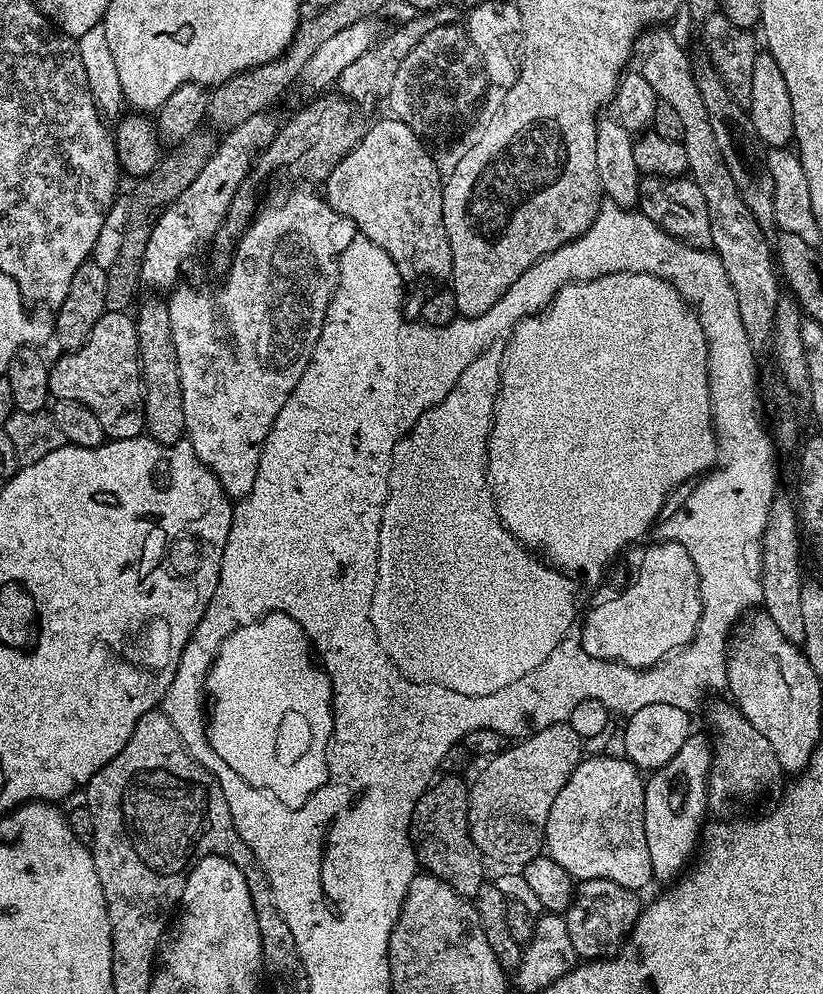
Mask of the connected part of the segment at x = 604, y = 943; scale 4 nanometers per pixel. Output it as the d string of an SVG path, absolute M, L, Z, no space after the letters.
M606 878L579 881L564 916L577 957L585 961L599 960L619 952L624 941L632 935L632 928L640 917L642 900L639 898L635 891Z

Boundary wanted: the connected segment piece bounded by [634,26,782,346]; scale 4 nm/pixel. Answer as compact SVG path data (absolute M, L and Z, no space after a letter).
M652 26L637 36L634 52L638 60L640 56L638 70L642 78L650 82L657 101L670 106L682 117L687 175L698 186L698 190L702 190L702 198L706 198L706 210L710 210L712 248L718 254L722 266L726 266L726 278L730 278L730 286L734 286L742 327L746 329L753 345L767 345L772 338L772 327L776 324L776 307L782 299L782 284L774 265L774 248L769 241L768 244L764 241L765 229L761 228L754 214L746 210L746 202L742 202L734 180L726 170L726 162L722 162L702 94L698 94L698 86L694 82L689 53L684 53L683 46L666 29L664 26Z

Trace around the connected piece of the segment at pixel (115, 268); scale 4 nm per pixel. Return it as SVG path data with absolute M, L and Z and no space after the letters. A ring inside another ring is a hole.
M197 130L191 132L184 140L175 145L172 153L165 155L160 163L156 165L156 171L149 176L143 177L140 184L132 192L132 201L128 204L128 217L124 220L124 233L120 236L120 260L107 265L108 281L106 282L106 312L128 312L137 303L136 291L142 288L140 275L142 274L142 258L146 254L146 242L150 242L150 233L158 218L198 178L202 166L210 162L210 158L216 152L218 136L215 131ZM133 303L133 304L132 304ZM132 304L132 305L131 305Z

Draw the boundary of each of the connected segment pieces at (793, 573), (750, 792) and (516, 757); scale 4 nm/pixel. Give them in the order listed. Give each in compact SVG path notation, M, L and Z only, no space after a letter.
M784 494L777 495L770 506L766 530L762 534L762 608L782 630L792 644L803 645L806 629L802 623L802 590L800 580L800 542L798 540L798 510L794 500Z
M725 702L725 704L714 705L708 712L708 724L716 731L716 740L714 736L712 750L712 768L708 772L708 807L713 813L716 811L720 815L717 817L727 817L729 814L735 813L732 812L735 808L740 808L743 804L758 799L763 792L781 787L782 769L770 742L766 742L766 738L762 738L762 734L758 734L758 730L754 730L754 726L750 726L750 722L746 722L746 718L735 704Z
M565 722L562 724L555 724L541 732L534 732L531 736L525 736L519 742L513 743L513 746L505 747L503 752L499 752L497 756L491 757L487 761L488 764L476 776L476 781L471 781L468 789L468 829L472 835L473 842L478 846L478 850L483 852L489 861L505 860L505 865L508 866L523 866L528 860L541 855L542 849L545 847L544 831L546 830L547 818L551 814L551 806L554 804L558 792L562 790L562 786L566 785L567 779L574 773L575 767L580 764L582 759L582 737L572 729L571 723Z

